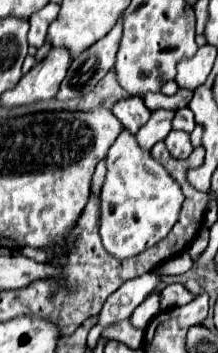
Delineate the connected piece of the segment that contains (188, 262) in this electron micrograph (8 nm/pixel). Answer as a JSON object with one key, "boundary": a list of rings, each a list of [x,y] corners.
{"boundary":[[[185,253],[180,257],[165,261],[155,272],[160,276],[180,275],[188,271],[192,265],[193,261],[190,256]]]}

